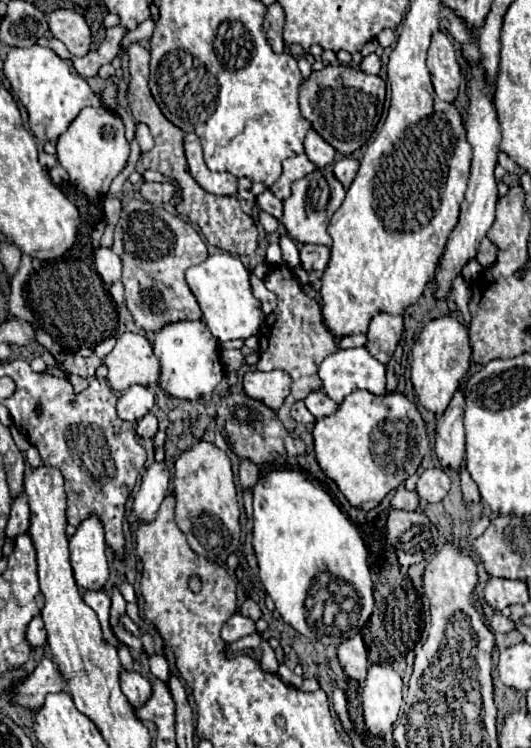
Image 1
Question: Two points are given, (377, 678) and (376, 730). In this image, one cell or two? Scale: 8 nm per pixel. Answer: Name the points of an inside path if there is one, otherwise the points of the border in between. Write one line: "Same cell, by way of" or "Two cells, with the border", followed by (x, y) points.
Same cell, by way of (379, 704)

